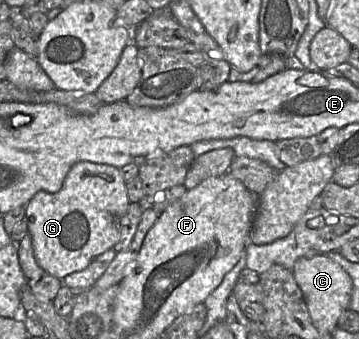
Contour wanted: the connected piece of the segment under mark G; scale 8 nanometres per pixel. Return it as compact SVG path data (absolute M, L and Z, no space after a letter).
M78 162L69 170L56 193L37 192L26 204L28 233L36 262L60 280L79 272L120 239L120 219L130 201L121 170L107 164Z

